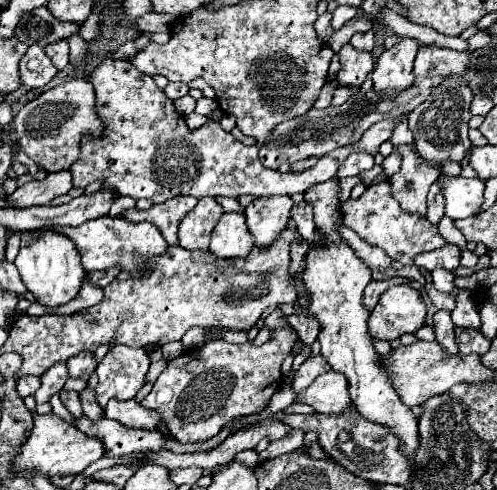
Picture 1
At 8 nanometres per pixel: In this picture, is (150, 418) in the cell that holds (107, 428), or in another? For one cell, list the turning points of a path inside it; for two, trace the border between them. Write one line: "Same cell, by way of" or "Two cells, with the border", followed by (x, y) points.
Two cells, with the border (104, 416), (114, 419), (121, 423), (121, 425), (131, 429), (157, 430)

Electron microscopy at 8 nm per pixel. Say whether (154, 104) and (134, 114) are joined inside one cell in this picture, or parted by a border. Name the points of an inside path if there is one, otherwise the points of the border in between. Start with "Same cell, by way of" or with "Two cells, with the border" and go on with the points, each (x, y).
Same cell, by way of (146, 110)

